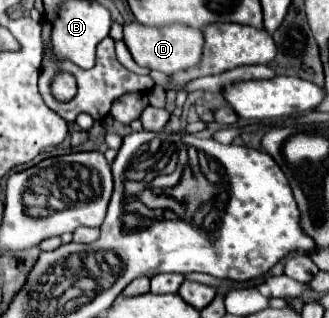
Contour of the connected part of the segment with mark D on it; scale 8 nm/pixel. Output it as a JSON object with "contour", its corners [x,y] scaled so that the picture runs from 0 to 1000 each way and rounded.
{"contour":[[[395,69],[395,75],[377,75],[377,138],[389,145],[401,182],[426,208],[444,208],[456,220],[486,220],[517,239],[529,226],[584,214],[584,208],[596,208],[596,195],[608,195],[620,119],[614,119],[608,94],[553,82],[553,75],[462,88],[462,82],[438,82],[419,69]]]}

